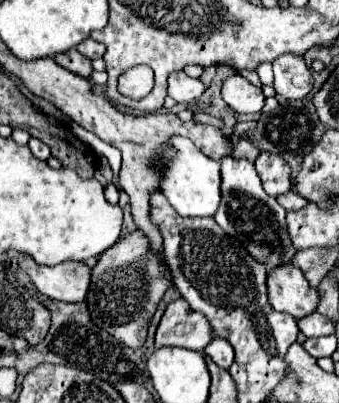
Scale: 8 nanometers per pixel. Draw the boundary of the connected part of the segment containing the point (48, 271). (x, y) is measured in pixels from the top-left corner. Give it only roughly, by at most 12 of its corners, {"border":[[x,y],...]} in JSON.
{"border":[[22,258],[36,290],[82,302],[90,284],[84,262],[40,266]]}

